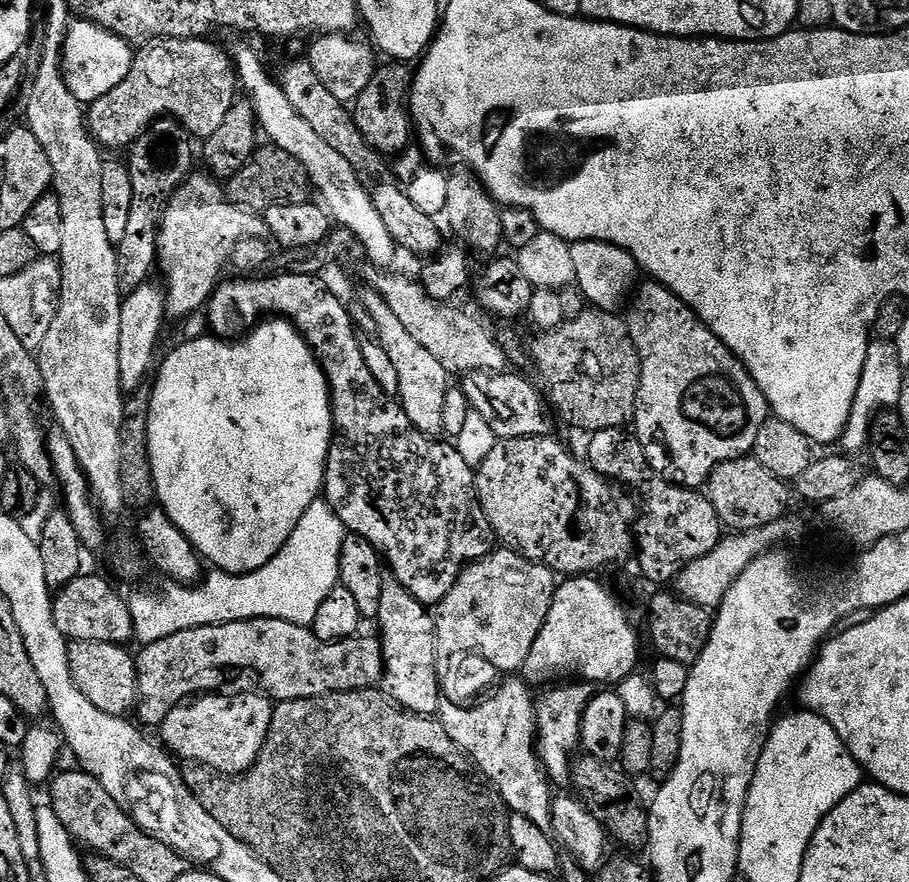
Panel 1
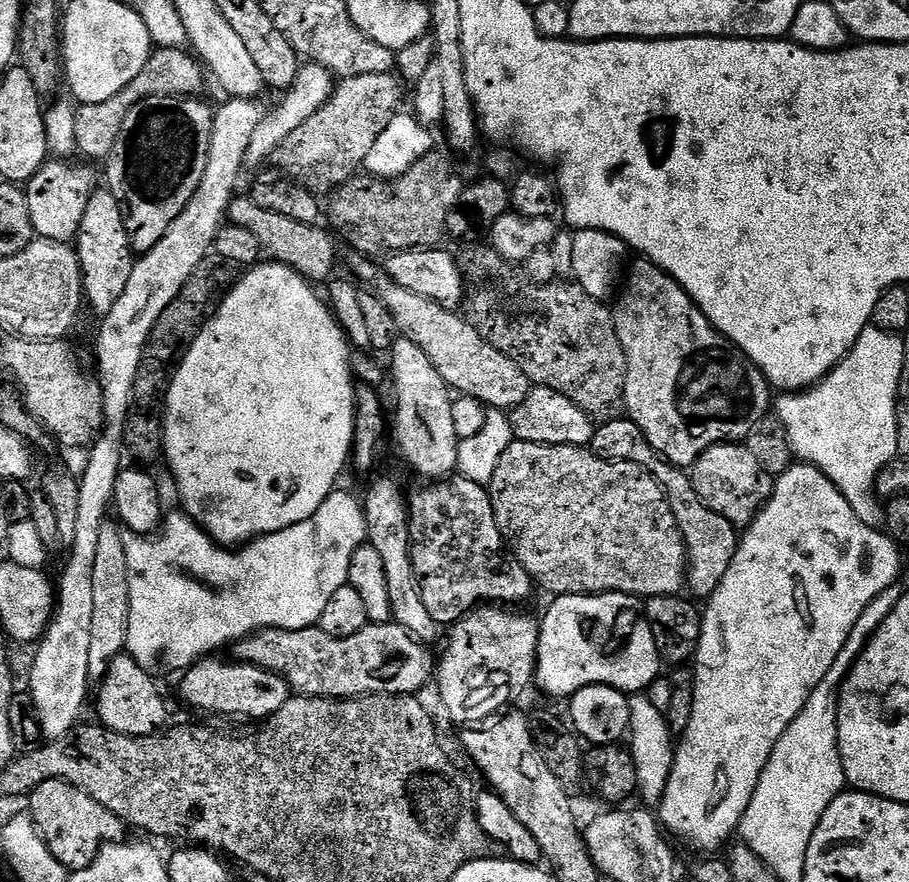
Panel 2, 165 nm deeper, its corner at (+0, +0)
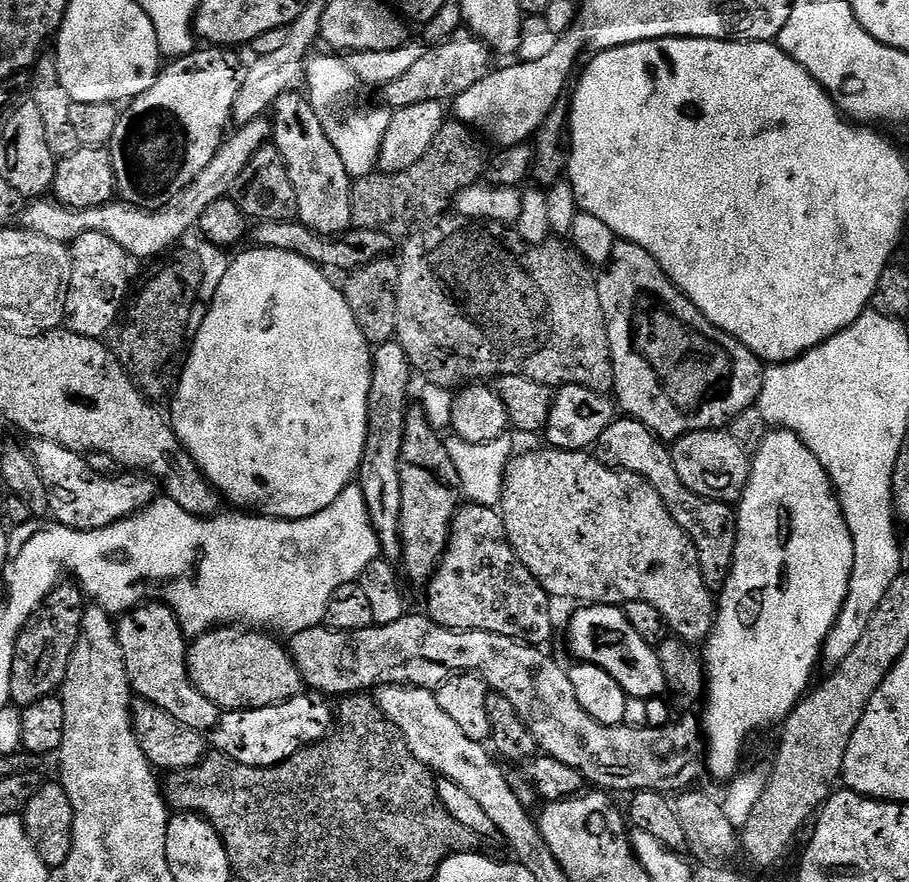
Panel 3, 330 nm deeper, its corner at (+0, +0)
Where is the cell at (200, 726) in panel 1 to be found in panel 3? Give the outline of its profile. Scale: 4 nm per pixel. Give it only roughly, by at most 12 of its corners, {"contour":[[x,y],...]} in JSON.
{"contour":[[221,626],[188,644],[188,677],[225,710],[301,695],[275,635]]}

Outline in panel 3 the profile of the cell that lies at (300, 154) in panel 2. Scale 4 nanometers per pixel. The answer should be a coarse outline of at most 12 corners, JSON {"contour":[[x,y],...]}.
{"contour":[[461,26],[382,90],[397,110],[455,101],[493,71]]}

